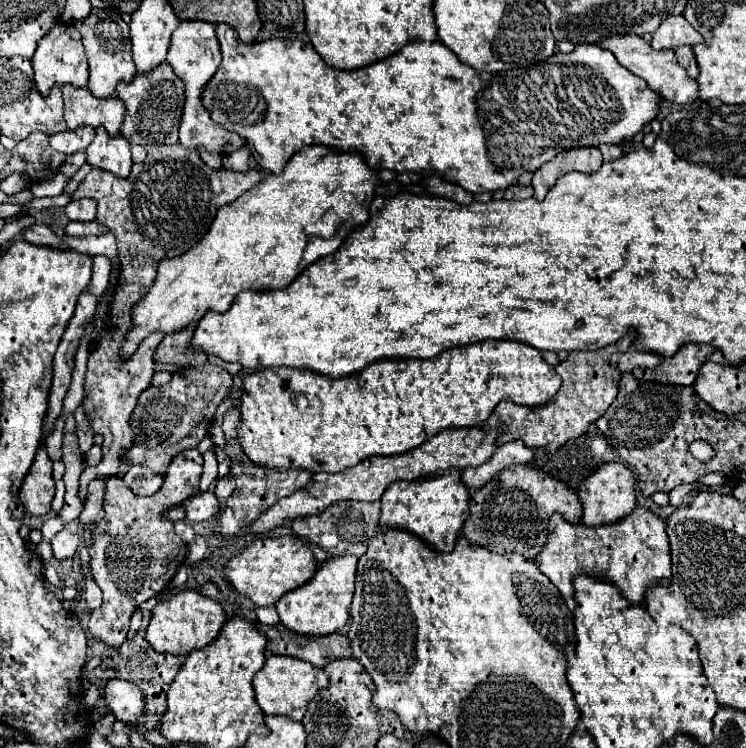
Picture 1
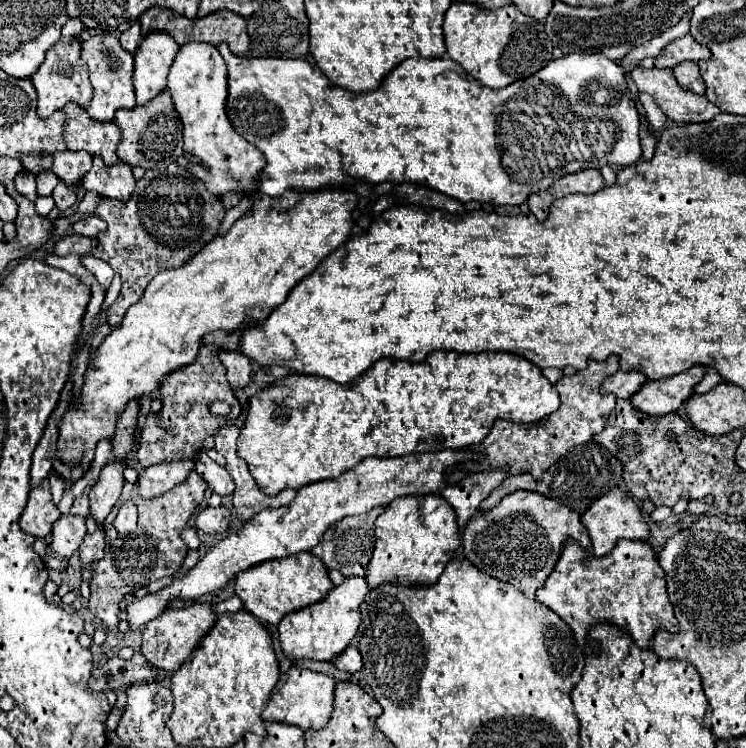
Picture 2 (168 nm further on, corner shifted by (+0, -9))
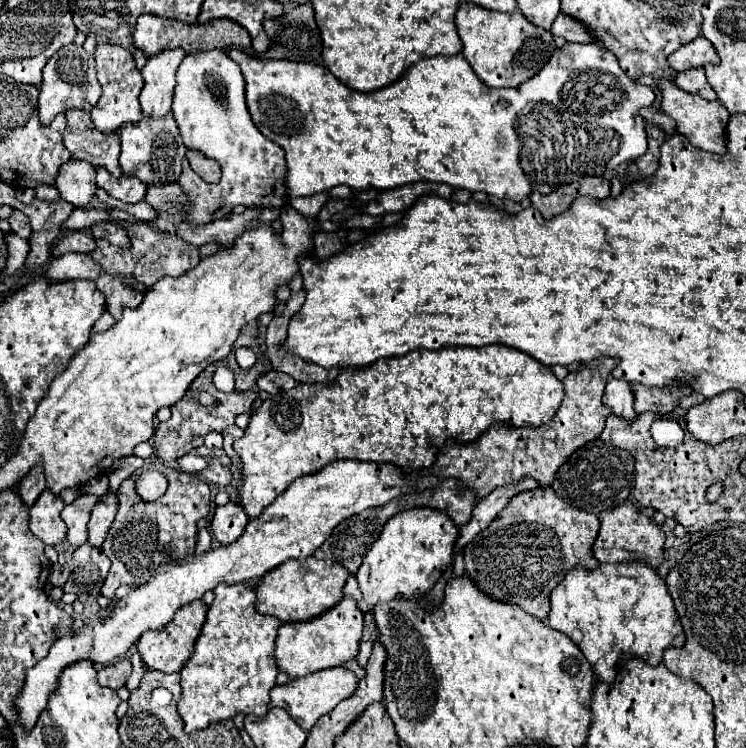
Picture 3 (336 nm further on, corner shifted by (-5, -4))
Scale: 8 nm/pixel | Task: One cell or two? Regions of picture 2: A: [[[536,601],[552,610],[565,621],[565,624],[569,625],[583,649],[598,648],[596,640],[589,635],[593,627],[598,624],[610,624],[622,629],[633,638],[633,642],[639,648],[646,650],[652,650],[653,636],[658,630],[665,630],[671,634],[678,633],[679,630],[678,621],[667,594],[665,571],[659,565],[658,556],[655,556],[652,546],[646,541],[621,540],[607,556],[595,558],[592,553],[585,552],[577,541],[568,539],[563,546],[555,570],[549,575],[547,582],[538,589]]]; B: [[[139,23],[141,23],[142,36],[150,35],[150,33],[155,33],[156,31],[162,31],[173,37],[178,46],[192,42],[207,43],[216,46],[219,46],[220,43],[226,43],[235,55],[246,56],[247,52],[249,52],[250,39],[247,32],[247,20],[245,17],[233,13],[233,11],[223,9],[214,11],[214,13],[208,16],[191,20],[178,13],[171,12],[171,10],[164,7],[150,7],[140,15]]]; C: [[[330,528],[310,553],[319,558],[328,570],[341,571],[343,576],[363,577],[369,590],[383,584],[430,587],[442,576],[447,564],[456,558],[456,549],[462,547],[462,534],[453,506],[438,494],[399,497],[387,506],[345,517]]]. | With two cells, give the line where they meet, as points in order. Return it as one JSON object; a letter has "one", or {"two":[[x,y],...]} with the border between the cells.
{"A":"one","B":"one","C":{"two":[[386,506],[373,523],[372,551],[366,564],[364,578]]}}

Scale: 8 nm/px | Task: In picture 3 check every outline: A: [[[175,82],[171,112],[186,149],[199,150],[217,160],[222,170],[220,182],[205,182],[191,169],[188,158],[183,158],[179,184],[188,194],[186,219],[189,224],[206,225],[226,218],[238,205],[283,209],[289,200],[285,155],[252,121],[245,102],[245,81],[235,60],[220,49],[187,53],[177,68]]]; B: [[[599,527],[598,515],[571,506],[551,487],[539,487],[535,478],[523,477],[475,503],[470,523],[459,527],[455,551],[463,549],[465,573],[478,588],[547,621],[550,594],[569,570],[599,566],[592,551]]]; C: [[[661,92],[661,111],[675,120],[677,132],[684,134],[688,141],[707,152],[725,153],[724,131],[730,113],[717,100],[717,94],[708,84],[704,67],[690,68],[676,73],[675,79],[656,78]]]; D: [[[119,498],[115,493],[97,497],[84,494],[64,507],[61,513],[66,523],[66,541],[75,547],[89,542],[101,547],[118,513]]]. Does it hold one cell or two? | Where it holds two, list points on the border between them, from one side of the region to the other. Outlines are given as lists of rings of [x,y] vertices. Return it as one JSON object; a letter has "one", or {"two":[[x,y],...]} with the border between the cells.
{"A":"one","B":{"two":[[538,487],[516,493],[491,522],[463,549]]},"C":{"two":[[673,79],[686,92],[696,93],[710,100],[716,99]]},"D":{"two":[[99,497],[91,509],[87,522],[87,541]]}}

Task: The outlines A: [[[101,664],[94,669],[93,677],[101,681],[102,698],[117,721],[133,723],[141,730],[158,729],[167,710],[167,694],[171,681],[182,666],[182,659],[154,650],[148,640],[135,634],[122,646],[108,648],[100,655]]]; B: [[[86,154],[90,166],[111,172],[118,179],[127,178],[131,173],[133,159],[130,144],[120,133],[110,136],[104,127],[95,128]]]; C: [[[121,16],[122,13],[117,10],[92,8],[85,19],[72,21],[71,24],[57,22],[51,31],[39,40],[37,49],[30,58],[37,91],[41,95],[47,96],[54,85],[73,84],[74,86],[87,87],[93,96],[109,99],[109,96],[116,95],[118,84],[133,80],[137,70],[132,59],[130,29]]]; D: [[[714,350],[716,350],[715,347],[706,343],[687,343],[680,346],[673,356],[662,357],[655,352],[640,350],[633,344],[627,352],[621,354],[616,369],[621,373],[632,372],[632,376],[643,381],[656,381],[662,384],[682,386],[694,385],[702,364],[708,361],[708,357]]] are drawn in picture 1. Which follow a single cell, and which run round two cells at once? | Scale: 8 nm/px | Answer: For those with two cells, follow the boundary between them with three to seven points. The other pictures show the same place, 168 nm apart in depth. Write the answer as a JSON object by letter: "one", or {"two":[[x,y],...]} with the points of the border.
{"A":{"two":[[103,684],[112,678],[131,681],[143,693],[144,711],[160,716]]},"B":"one","C":{"two":[[70,25],[76,29],[81,37],[81,43],[87,60],[87,86]]},"D":{"two":[[662,357],[654,367],[637,366],[631,371]]}}

